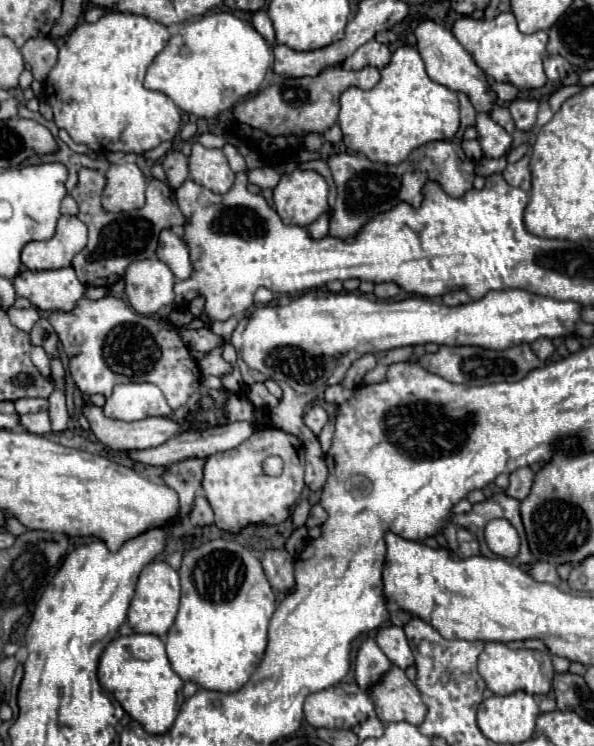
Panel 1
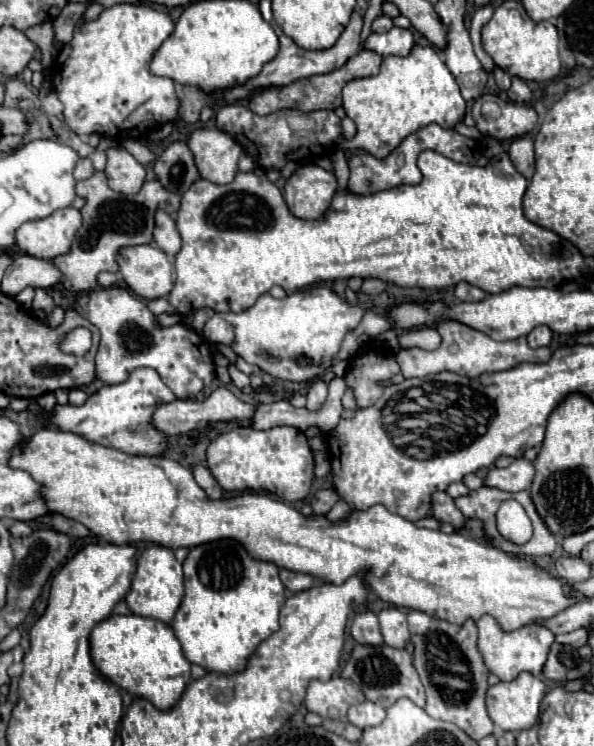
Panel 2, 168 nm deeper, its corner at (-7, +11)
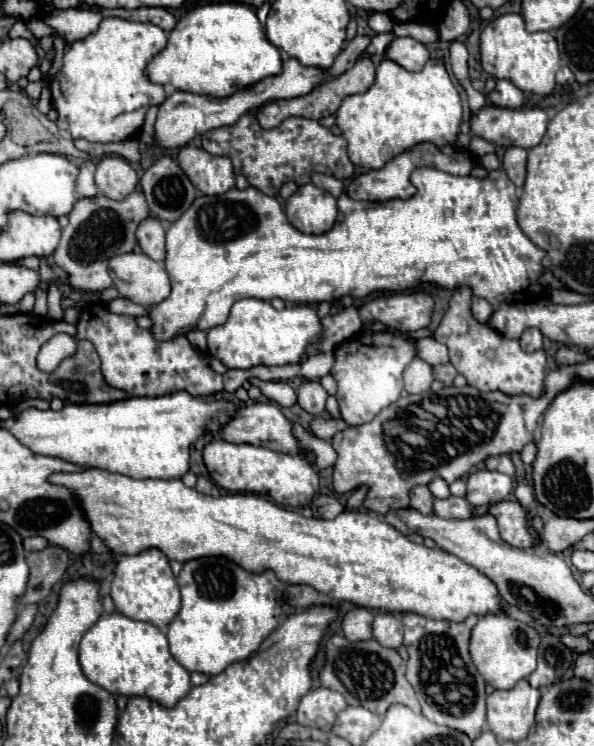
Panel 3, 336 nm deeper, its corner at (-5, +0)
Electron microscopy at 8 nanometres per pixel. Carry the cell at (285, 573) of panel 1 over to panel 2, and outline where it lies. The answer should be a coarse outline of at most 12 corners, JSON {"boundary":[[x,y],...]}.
{"boundary":[[280,569],[282,583],[292,593],[310,589],[314,577]]}

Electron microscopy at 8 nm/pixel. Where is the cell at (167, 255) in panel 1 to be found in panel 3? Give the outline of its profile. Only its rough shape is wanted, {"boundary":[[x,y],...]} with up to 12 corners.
{"boundary":[[154,216],[140,222],[136,240],[152,260],[164,260],[164,228]]}

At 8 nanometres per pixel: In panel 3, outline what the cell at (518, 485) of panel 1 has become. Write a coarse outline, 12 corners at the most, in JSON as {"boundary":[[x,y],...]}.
{"boundary":[[478,470],[468,476],[466,500],[480,508],[504,500],[514,478]]}

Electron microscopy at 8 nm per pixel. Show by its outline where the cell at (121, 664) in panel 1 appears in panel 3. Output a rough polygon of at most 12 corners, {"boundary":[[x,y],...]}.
{"boundary":[[120,612],[82,636],[80,666],[114,696],[168,708],[192,690],[160,628]]}

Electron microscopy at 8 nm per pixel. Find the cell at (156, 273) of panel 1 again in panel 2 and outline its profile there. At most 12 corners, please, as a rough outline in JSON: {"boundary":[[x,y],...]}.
{"boundary":[[154,245],[120,249],[126,285],[152,301],[172,291],[174,265]]}

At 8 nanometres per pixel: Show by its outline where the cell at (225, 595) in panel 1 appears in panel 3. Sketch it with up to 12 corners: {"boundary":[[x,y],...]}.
{"boundary":[[188,560],[172,656],[216,676],[280,622],[284,582]]}

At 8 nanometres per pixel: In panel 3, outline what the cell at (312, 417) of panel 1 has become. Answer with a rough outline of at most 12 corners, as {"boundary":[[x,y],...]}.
{"boundary":[[320,382],[298,388],[298,406],[312,416],[324,412],[328,394]]}

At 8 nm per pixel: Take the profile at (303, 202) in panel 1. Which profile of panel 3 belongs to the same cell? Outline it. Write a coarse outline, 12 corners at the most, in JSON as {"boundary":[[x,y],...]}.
{"boundary":[[314,184],[286,200],[304,234],[332,230],[336,198]]}

